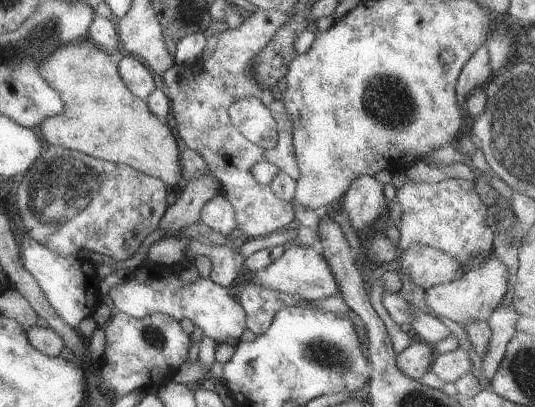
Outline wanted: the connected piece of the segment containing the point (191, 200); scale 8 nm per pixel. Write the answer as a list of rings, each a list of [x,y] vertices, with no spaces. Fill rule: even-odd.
[[[212,174],[198,180],[184,181],[178,189],[180,197],[167,208],[159,222],[164,237],[176,237],[190,225],[202,223],[202,207],[220,193],[219,180]]]

